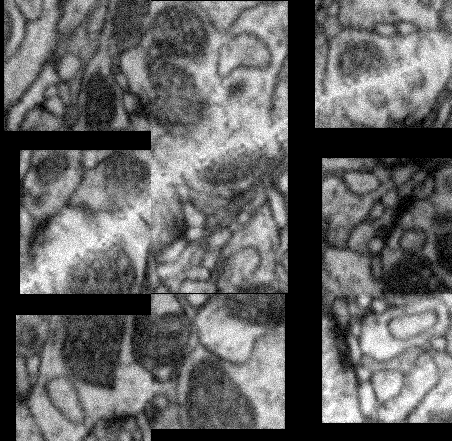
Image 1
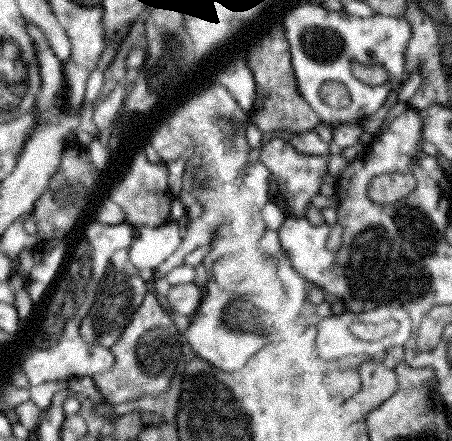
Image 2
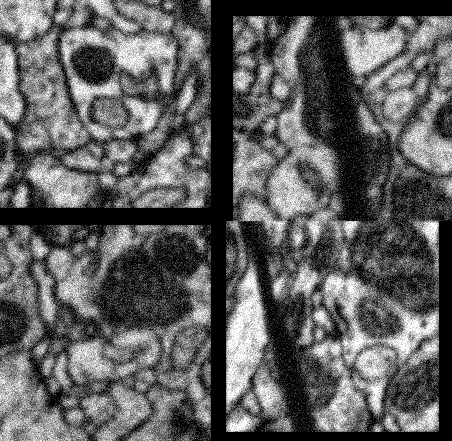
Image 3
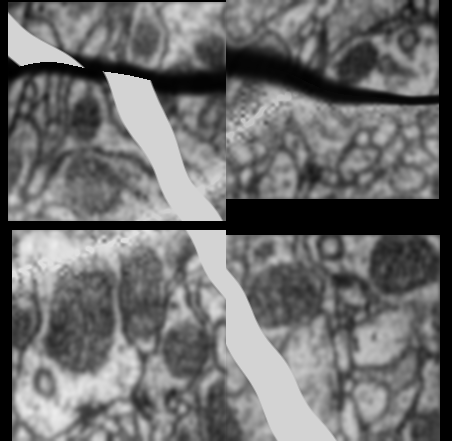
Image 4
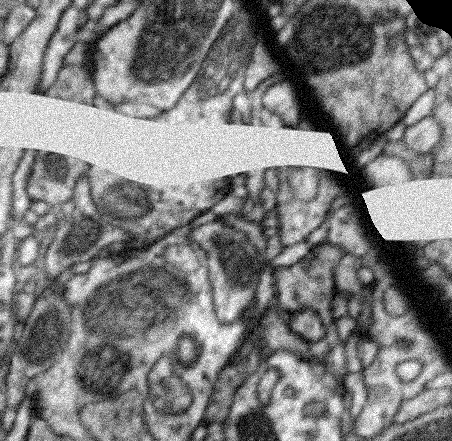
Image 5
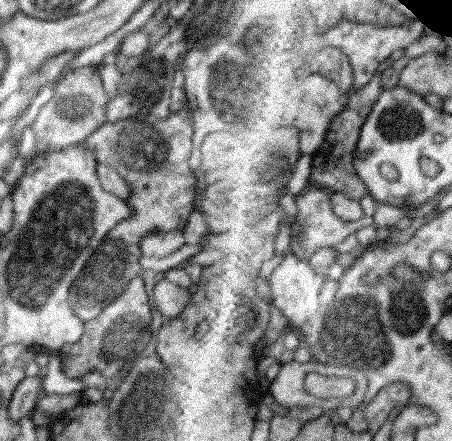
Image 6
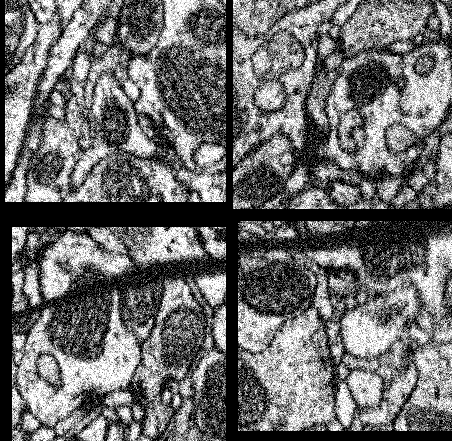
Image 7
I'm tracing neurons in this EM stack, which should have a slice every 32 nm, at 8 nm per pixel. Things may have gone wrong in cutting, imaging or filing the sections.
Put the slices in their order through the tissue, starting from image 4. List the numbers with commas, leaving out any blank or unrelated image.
4, 7, 5, 1, 6, 2, 3

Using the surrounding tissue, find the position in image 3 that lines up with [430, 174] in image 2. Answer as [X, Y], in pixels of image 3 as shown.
[203, 188]

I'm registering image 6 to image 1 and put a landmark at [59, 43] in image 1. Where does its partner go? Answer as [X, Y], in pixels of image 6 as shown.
[134, 18]

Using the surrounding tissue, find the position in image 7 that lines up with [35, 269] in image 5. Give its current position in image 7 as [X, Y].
[96, 63]

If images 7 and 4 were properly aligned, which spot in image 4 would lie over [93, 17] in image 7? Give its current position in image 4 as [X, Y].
[96, 50]

